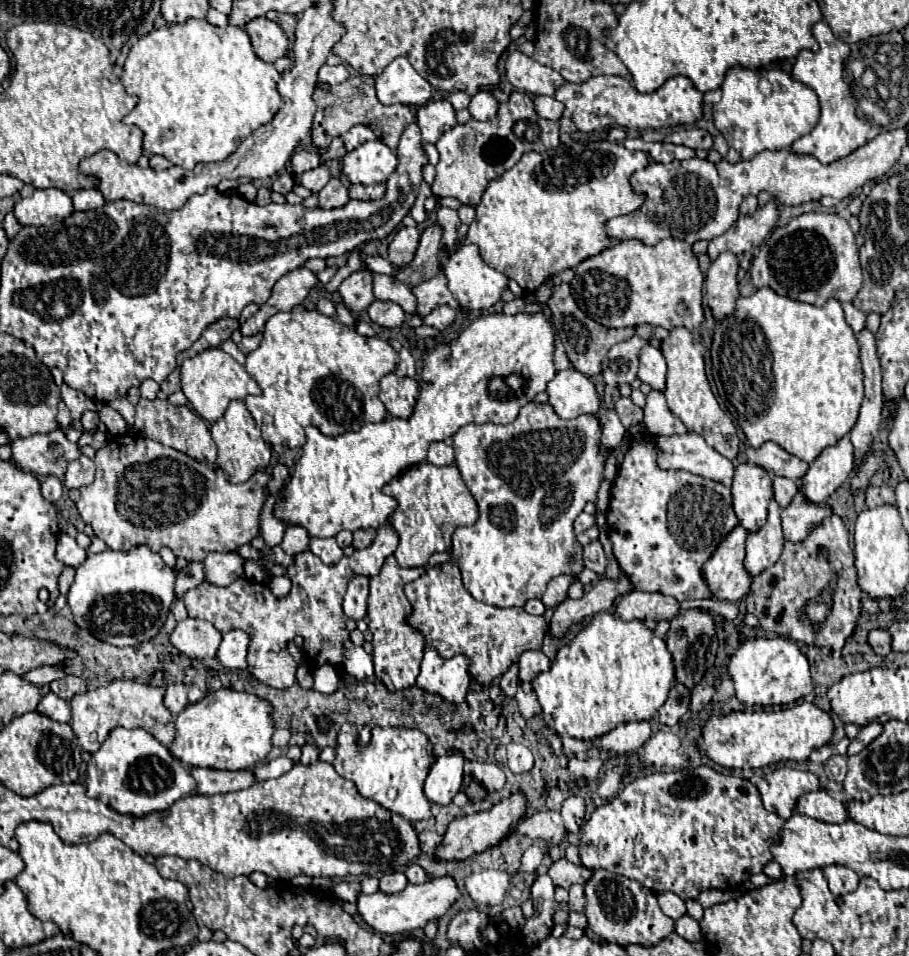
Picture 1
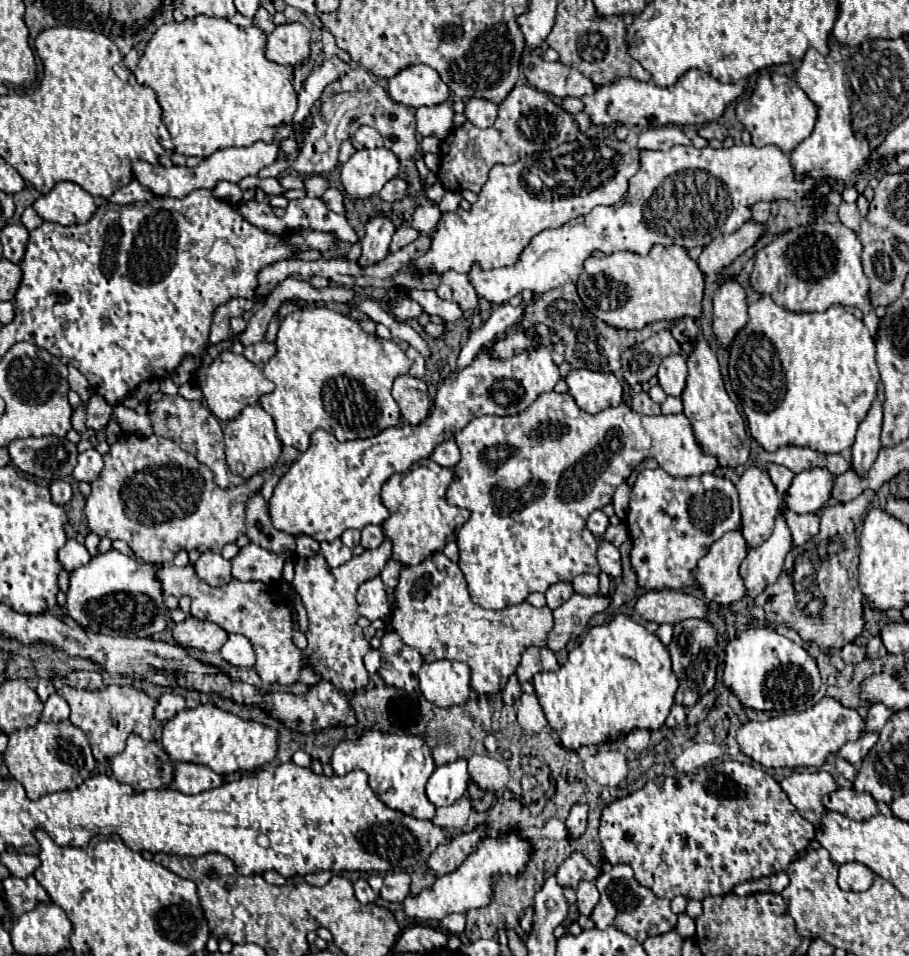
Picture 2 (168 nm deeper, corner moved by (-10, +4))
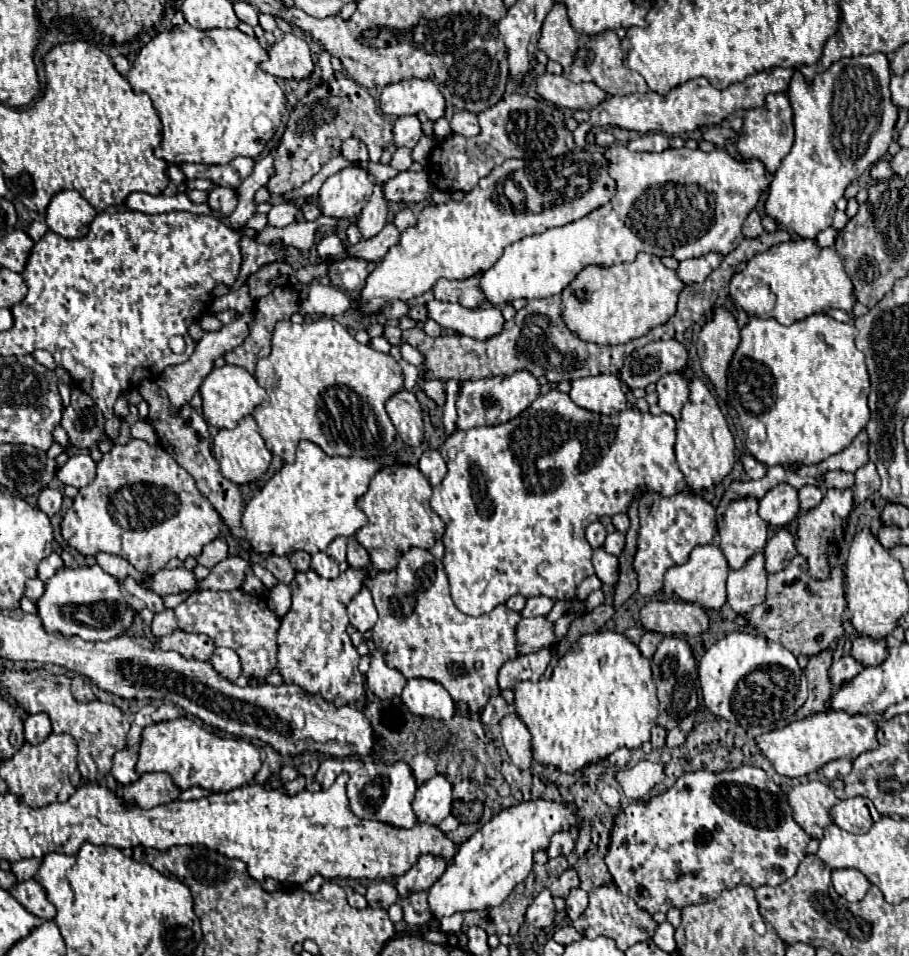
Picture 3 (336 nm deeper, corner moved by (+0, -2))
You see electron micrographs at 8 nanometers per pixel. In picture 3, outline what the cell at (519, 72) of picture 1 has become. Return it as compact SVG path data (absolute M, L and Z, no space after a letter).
M555 74L537 76L537 94L543 100L569 110L593 110L593 106L599 106L607 100L605 90L599 86L587 82L575 84L565 76Z

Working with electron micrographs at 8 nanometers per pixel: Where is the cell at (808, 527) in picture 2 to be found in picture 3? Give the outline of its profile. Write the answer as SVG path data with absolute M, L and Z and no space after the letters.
M781 528L773 534L773 538L765 546L765 570L767 570L767 574L775 574L779 570L785 570L787 564L791 562L791 558L797 556L793 542L795 542L795 536L791 532L787 532L785 528Z

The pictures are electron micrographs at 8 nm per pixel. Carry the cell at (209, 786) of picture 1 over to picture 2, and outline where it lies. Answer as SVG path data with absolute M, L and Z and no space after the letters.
M179 762L175 768L175 780L169 788L179 790L183 794L199 794L211 788L219 788L227 784L225 778L211 768L203 764L189 764L189 762Z

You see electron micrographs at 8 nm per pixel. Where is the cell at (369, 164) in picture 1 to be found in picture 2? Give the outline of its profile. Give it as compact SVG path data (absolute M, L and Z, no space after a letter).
M387 148L357 150L341 168L345 192L353 198L369 198L377 194L385 182L399 174L399 158Z

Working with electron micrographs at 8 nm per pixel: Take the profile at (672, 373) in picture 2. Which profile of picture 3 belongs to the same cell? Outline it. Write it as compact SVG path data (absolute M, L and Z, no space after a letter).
M667 374L657 382L659 408L671 414L675 420L681 418L681 406L689 398L689 384L679 374Z

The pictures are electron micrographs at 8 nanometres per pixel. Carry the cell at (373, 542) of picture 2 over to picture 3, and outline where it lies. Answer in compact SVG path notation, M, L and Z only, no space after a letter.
M349 538L347 564L349 564L351 568L355 568L355 570L361 570L361 568L369 568L369 566L371 566L371 560L369 560L367 550L365 550L355 538Z

